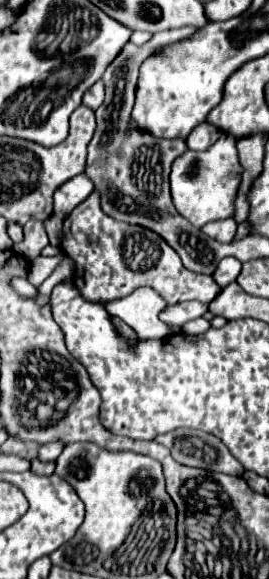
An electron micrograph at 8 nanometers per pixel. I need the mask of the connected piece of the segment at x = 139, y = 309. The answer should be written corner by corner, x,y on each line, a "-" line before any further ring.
139,288
129,298
109,302
107,312
129,324
141,340
163,339
173,334
171,328
159,319
166,306
165,300
153,290

